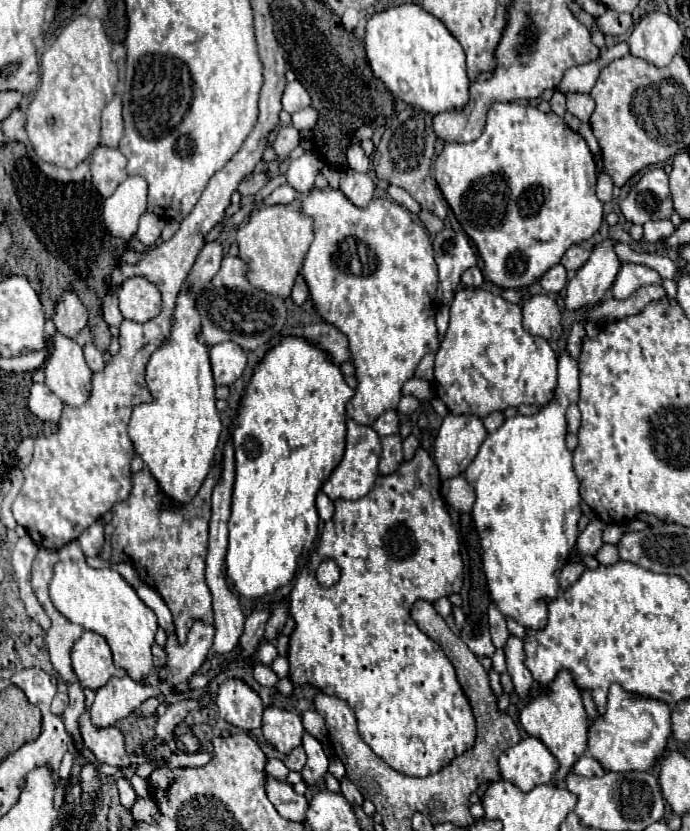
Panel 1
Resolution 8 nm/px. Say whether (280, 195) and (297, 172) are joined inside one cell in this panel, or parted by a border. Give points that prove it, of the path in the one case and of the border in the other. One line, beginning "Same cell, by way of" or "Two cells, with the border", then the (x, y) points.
Two cells, with the border (286, 183), (287, 185), (291, 186), (291, 189), (297, 190), (302, 196)

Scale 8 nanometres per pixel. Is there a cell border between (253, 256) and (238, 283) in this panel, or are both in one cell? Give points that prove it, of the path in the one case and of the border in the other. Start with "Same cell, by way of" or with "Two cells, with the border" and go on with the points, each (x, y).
Two cells, with the border (238, 256), (242, 262), (246, 263), (246, 276), (254, 288), (263, 290), (266, 294), (285, 299)

